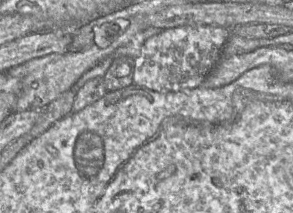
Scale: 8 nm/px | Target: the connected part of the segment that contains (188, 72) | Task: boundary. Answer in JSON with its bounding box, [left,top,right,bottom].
[133,26,230,92]

